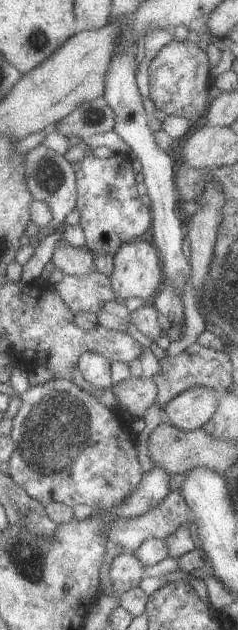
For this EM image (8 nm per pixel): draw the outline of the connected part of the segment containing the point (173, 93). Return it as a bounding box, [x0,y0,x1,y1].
[148,39,211,126]

